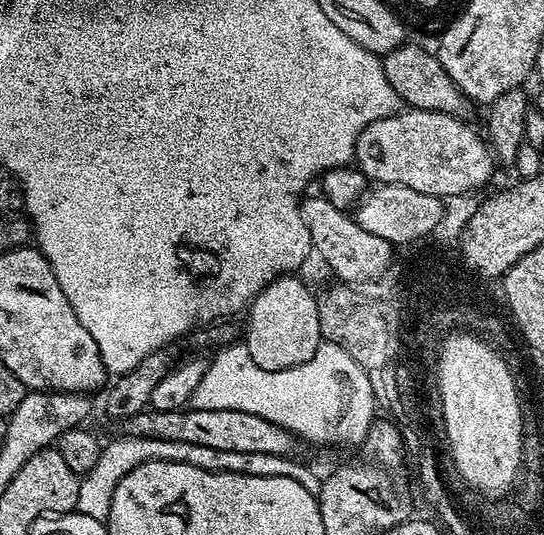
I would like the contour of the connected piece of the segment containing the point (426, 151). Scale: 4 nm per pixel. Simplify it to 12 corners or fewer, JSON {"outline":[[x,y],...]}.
{"outline":[[410,108],[366,126],[372,183],[442,200],[497,167],[464,119]]}

